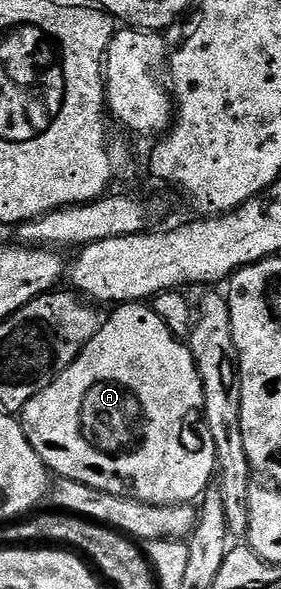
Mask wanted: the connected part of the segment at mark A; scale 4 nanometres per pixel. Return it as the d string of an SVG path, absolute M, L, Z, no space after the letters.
M126 302L117 305L113 310L116 311L109 318L107 315L101 321L100 330L94 336L94 340L86 344L83 352L70 364L70 368L61 372L41 394L34 396L24 406L22 411L24 434L30 440L34 452L38 452L38 456L53 475L78 480L78 484L86 484L90 488L110 492L110 496L122 496L151 506L182 506L195 503L204 491L213 485L217 469L214 440L210 440L210 428L202 417L204 389L191 349L181 339L172 335L170 328L162 324L162 320L153 312L151 305Z

